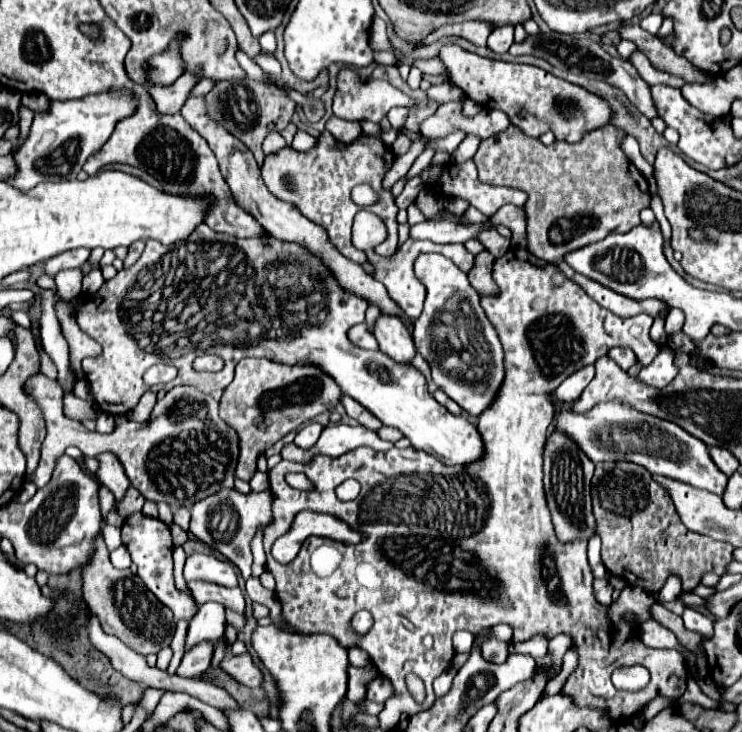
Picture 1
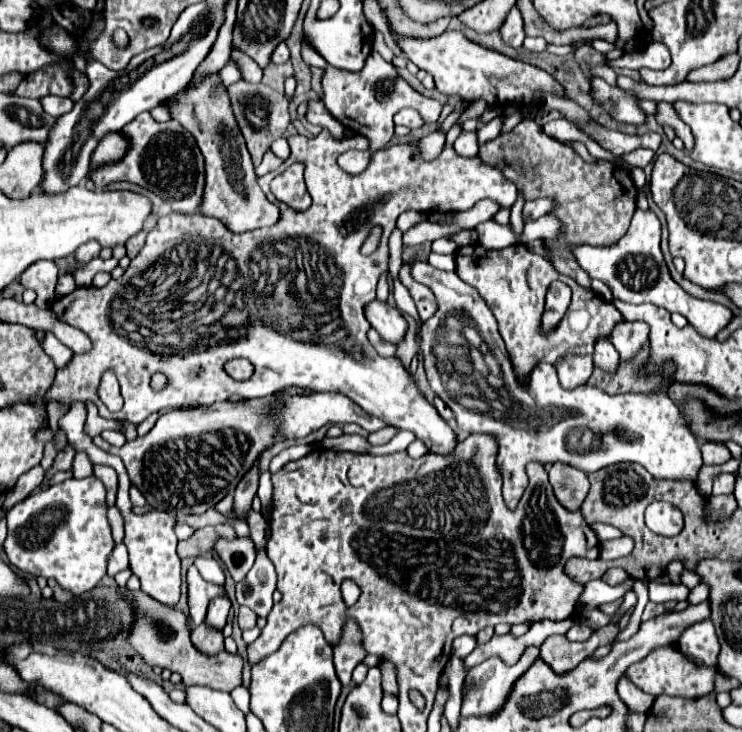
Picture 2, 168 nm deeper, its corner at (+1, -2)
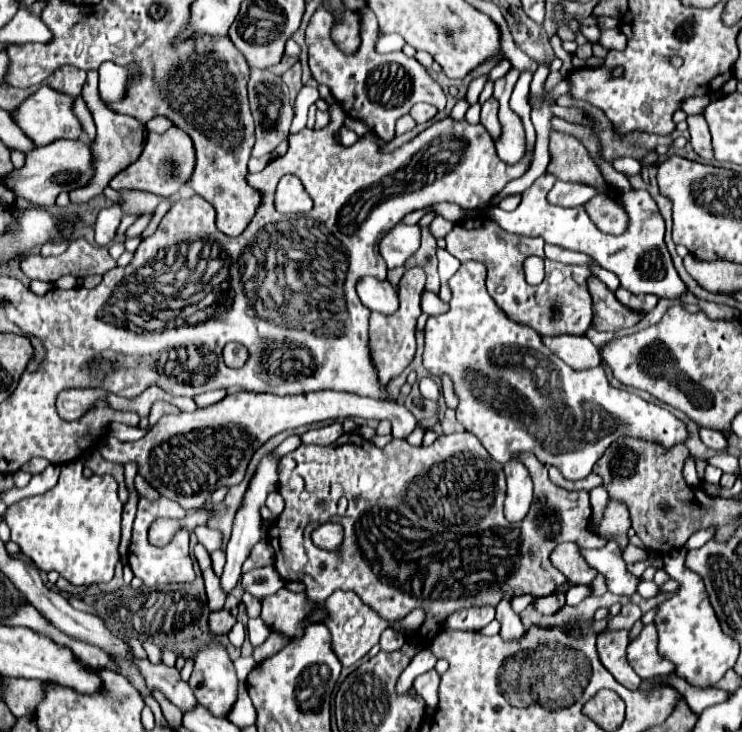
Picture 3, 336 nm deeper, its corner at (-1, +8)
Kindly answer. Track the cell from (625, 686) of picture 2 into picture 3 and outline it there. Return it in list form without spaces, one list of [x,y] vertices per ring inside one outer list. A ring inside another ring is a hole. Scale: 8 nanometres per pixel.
[[[604,630],[598,634],[598,654],[604,664],[604,668],[626,688],[638,690],[640,688],[640,676],[632,670],[632,666],[626,660],[626,646],[630,642],[628,630]]]

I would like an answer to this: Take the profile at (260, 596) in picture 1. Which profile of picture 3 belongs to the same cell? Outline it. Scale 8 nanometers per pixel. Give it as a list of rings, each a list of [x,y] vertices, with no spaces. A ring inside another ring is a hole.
[[[264,566],[264,568],[250,570],[248,574],[242,576],[242,582],[244,582],[244,590],[254,594],[256,598],[276,594],[284,586],[284,580],[280,578],[280,574],[276,572],[274,566]]]

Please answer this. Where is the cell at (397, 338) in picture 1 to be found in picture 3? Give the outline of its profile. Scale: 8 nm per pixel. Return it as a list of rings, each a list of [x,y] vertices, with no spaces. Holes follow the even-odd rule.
[[[364,276],[360,278],[360,282],[356,282],[356,292],[362,304],[368,306],[370,310],[376,310],[382,314],[392,314],[398,310],[398,294],[388,280]]]

